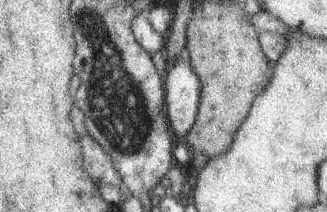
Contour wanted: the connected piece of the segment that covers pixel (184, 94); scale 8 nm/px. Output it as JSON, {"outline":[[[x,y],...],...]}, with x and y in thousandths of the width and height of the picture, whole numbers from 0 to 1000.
{"outline":[[[578,226],[505,340],[517,590],[550,665],[590,608],[612,509],[618,382],[578,278]]]}

